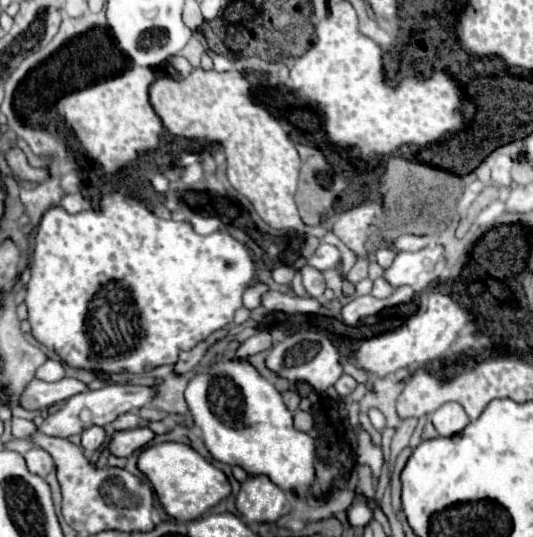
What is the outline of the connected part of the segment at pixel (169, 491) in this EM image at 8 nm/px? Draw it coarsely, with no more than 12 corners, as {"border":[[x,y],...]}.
{"border":[[183,443],[139,455],[161,505],[193,521],[229,497],[225,473]]}

